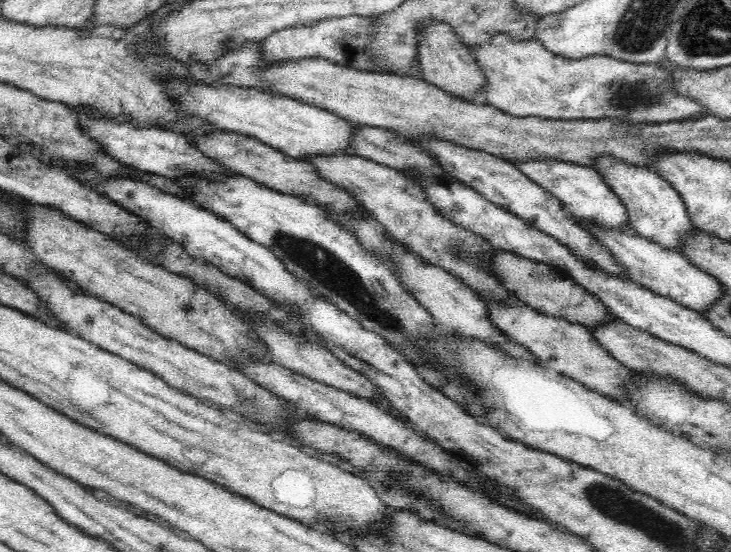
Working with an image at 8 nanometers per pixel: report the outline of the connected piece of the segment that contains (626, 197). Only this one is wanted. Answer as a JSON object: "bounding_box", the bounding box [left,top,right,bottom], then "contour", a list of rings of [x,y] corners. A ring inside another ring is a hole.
{"bounding_box":[590,154,695,251],"contour":[[[596,154],[592,158],[590,168],[598,172],[604,183],[616,193],[616,198],[626,207],[628,224],[638,231],[640,236],[662,246],[664,249],[675,251],[690,234],[695,226],[690,223],[684,201],[676,189],[645,166],[626,164],[609,154]]]}

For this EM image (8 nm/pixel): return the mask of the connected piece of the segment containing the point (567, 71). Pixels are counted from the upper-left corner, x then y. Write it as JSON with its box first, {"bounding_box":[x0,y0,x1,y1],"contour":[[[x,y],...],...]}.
{"bounding_box":[468,33,706,124],"contour":[[[506,33],[496,34],[484,45],[468,47],[468,51],[485,74],[486,84],[482,86],[481,91],[486,95],[486,104],[506,115],[540,116],[552,120],[610,118],[617,121],[618,118],[623,118],[627,122],[645,124],[684,121],[706,115],[705,108],[700,104],[670,89],[670,73],[658,67],[657,63],[636,64],[602,55],[568,60],[552,54],[536,36],[522,40],[514,39]]]}

